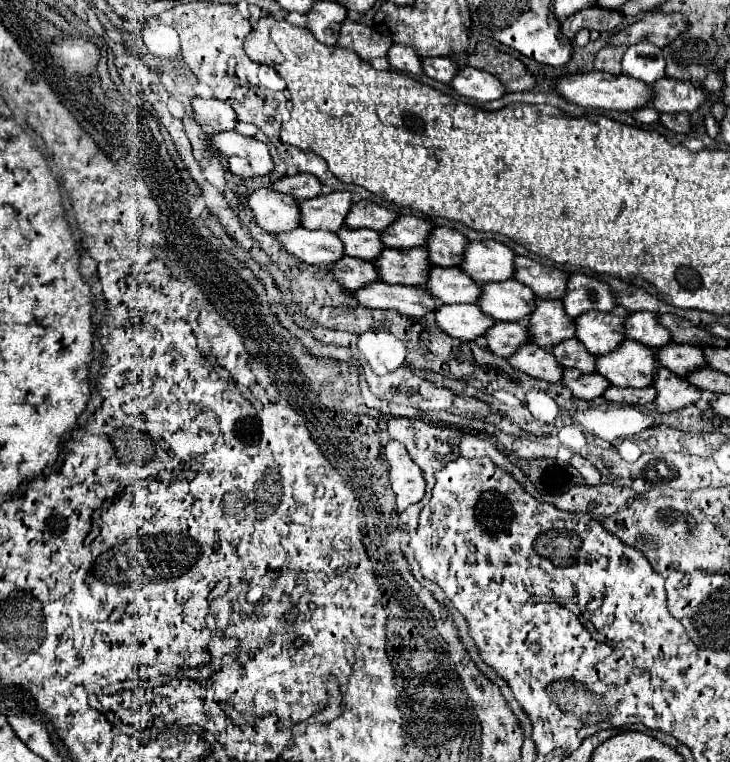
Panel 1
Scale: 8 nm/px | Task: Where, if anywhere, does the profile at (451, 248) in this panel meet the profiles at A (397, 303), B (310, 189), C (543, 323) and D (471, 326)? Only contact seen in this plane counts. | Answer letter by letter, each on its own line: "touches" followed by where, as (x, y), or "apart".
A: apart
B: apart
C: apart
D: apart

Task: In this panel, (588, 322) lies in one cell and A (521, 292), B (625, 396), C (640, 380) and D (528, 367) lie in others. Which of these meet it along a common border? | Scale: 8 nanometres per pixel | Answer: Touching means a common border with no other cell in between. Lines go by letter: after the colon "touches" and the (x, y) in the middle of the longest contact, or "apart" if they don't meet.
A: apart
B: apart
C: touches (612, 350)
D: apart

